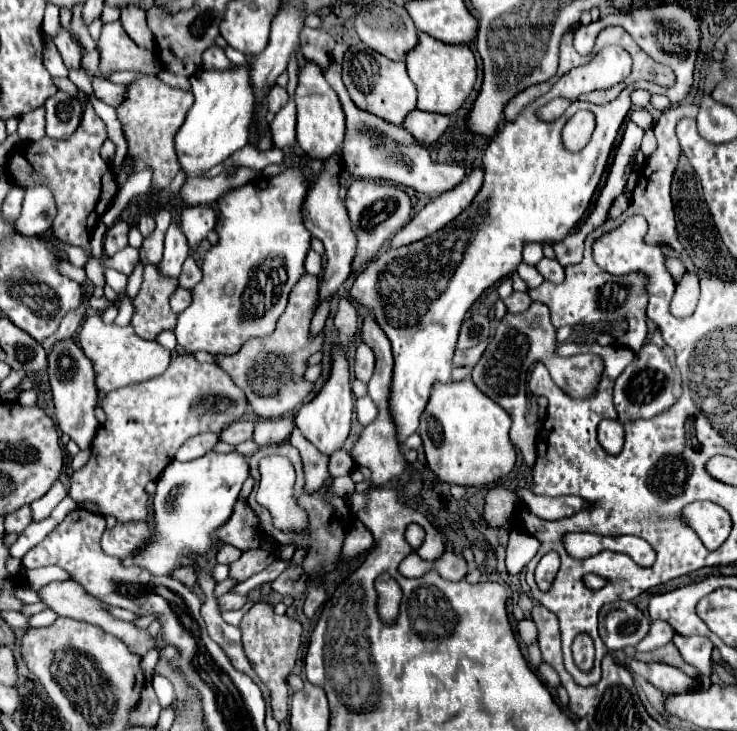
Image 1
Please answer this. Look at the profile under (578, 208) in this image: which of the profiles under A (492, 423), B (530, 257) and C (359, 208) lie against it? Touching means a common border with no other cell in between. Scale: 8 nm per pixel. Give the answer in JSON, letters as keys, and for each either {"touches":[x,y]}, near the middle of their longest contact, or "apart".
{"A":{"touches":[427,401]},"B":{"touches":[524,245]},"C":{"touches":[370,260]}}

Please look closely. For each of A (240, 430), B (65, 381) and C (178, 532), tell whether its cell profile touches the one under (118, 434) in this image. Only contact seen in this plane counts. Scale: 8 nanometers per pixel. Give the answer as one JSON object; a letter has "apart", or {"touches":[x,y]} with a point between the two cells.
{"A":{"touches":[230,424]},"B":{"touches":[93,437]},"C":{"touches":[163,469]}}

